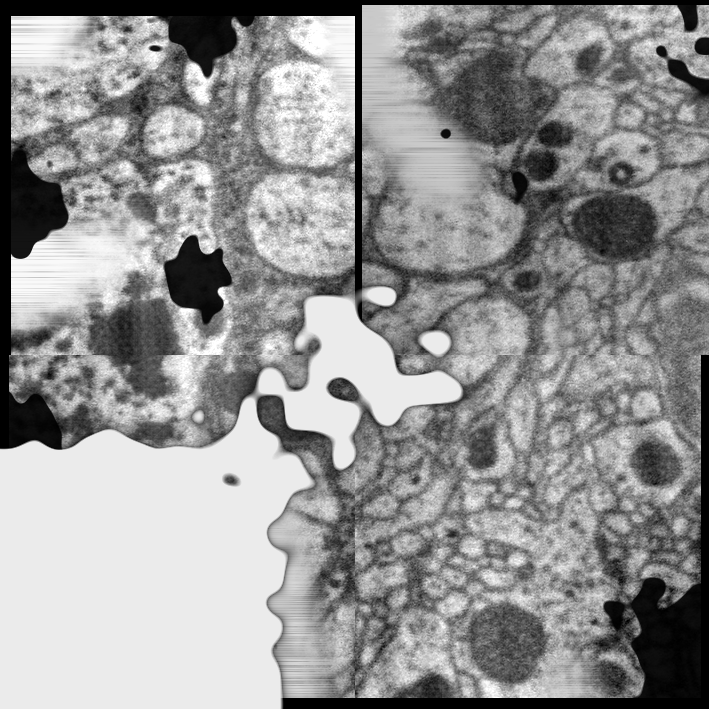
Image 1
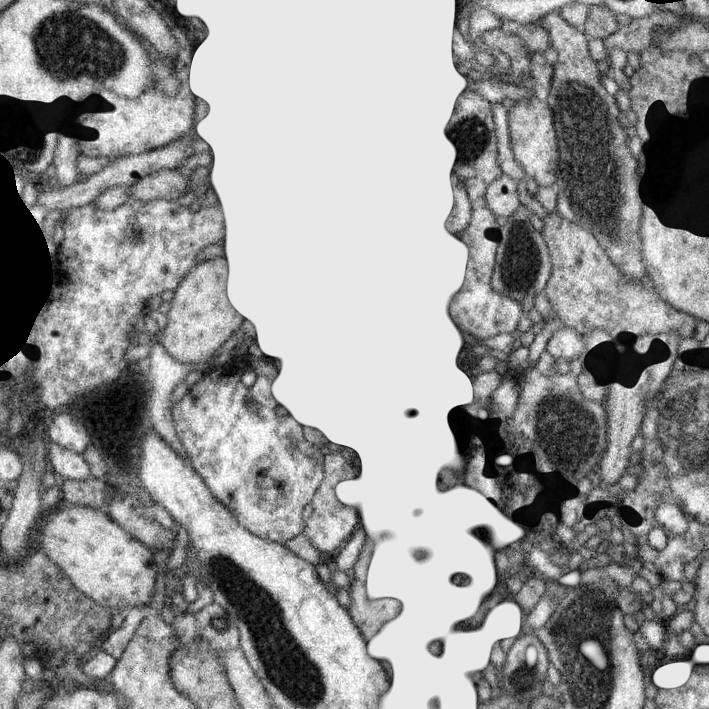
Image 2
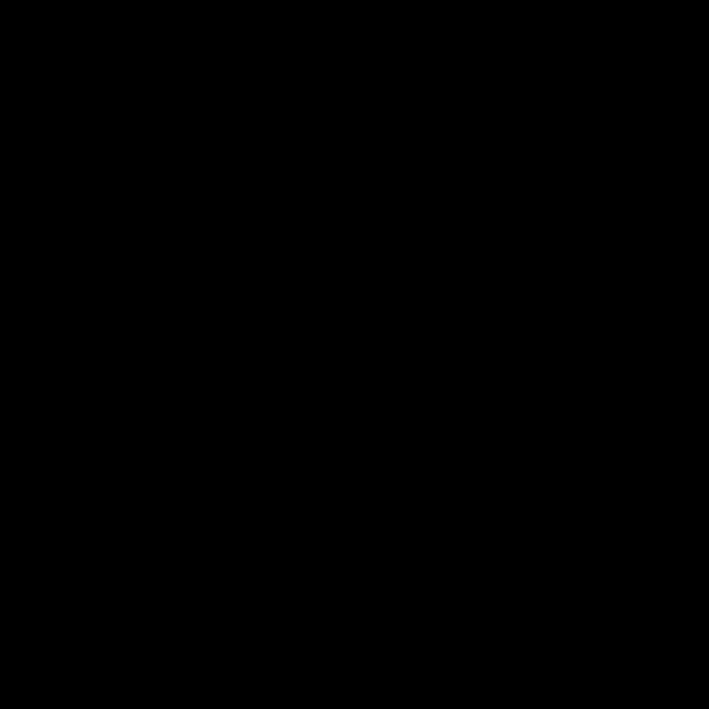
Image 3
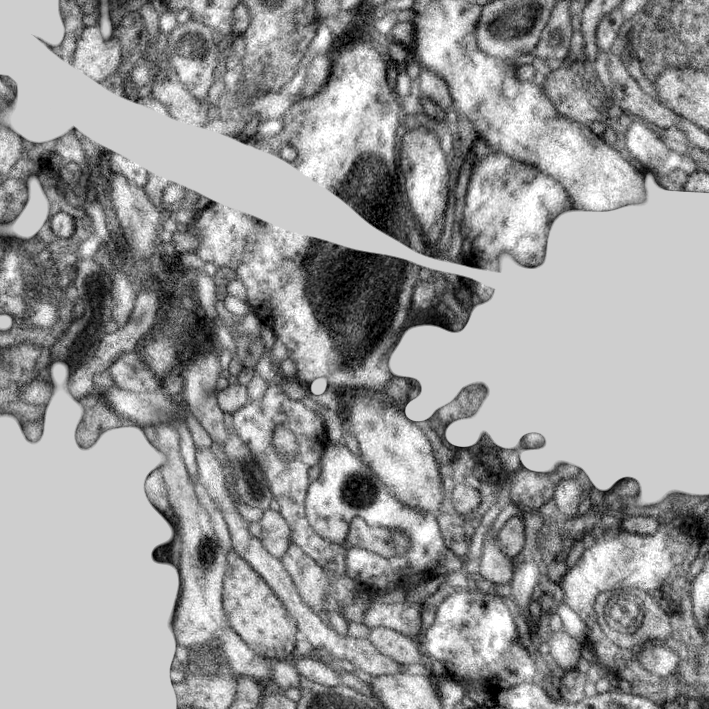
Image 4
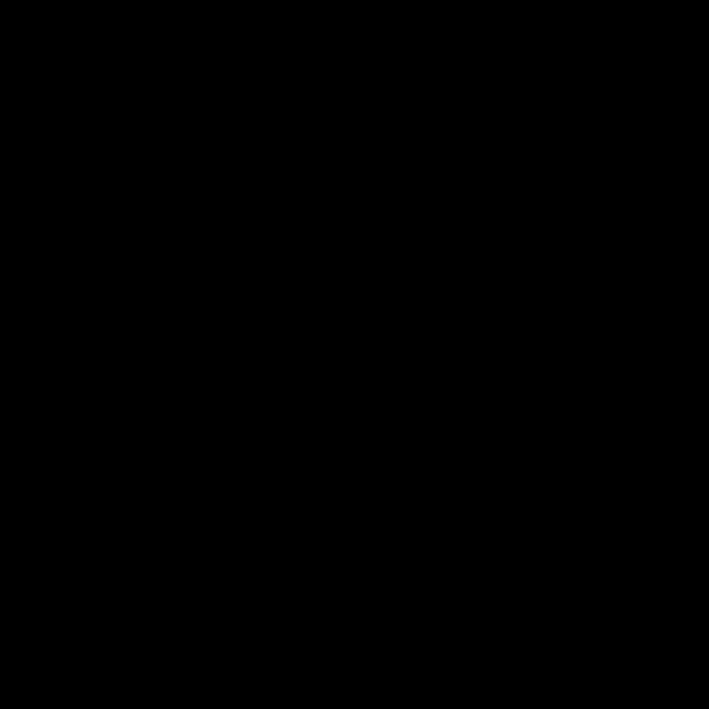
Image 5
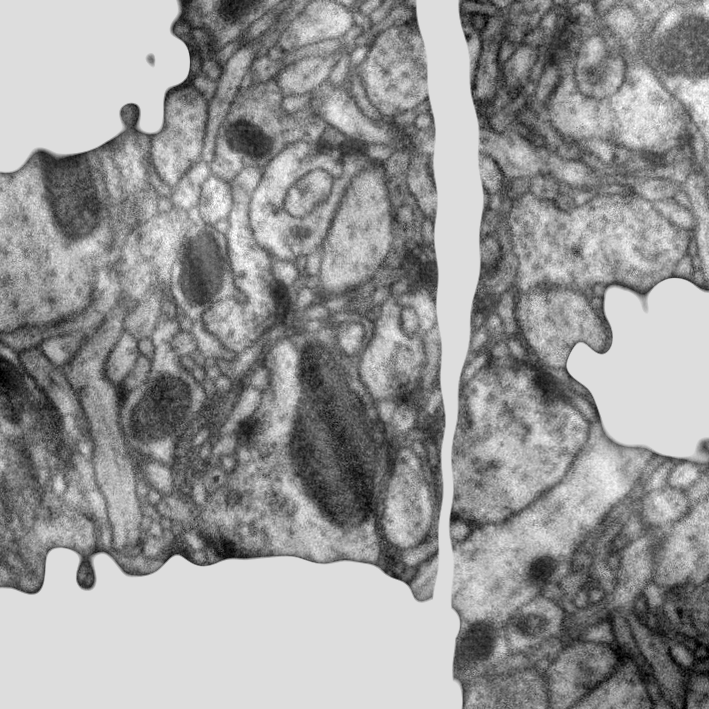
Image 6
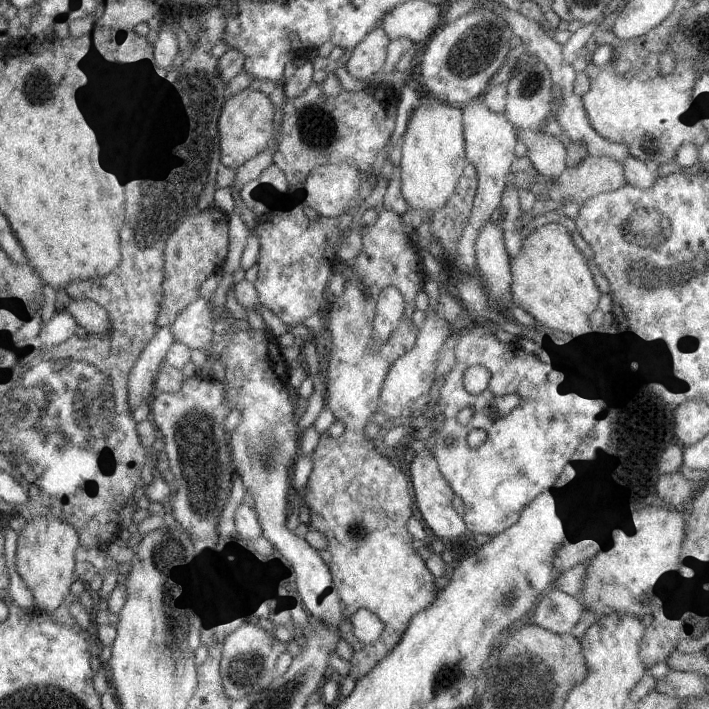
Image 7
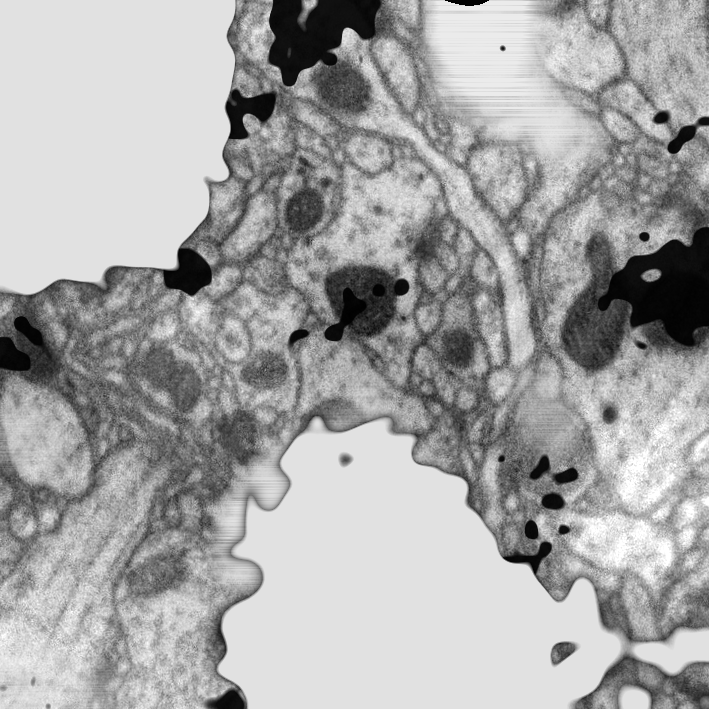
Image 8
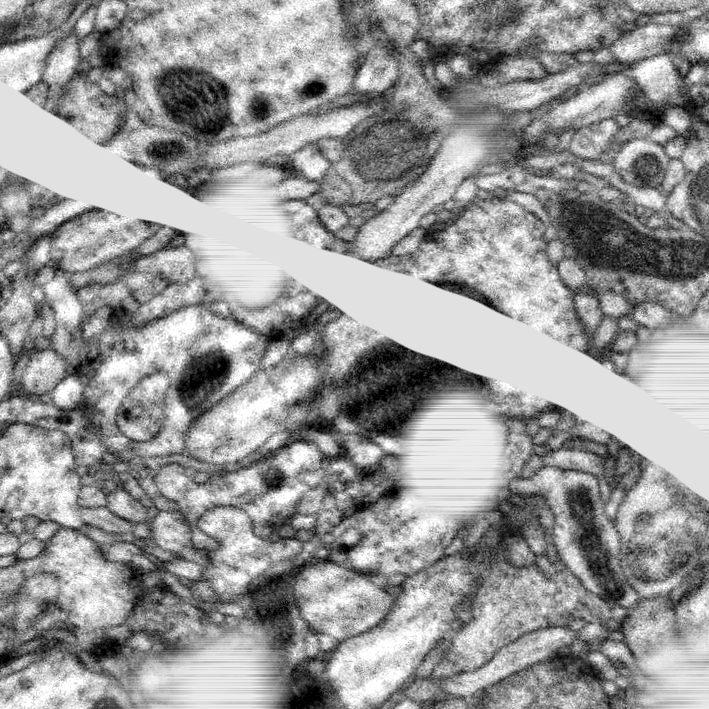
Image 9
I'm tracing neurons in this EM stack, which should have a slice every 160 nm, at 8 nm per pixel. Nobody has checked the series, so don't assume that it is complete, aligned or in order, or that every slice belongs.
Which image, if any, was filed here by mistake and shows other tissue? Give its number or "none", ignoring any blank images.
1

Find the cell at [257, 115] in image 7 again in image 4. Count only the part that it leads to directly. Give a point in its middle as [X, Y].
[256, 612]

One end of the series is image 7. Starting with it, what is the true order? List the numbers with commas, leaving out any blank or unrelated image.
7, 2, 6, 4, 9, 8

